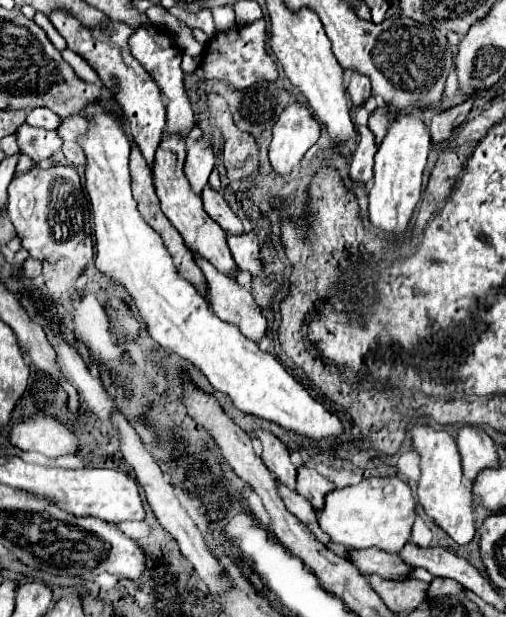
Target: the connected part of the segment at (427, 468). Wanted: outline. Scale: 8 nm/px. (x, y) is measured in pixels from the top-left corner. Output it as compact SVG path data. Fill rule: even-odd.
M431 426L411 428L413 446L421 456L421 480L417 496L427 516L431 516L457 544L469 544L475 538L475 516L473 516L473 492L463 480L463 468L455 438L445 430L433 430Z

